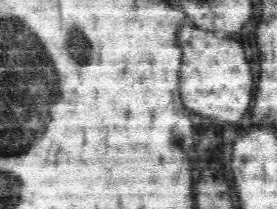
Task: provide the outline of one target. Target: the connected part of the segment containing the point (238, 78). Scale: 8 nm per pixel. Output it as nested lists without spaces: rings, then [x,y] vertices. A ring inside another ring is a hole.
[[[185,24],[180,32],[181,50],[181,100],[185,108],[207,118],[219,118],[225,122],[237,122],[245,116],[253,100],[251,66],[239,42],[217,38],[211,32],[193,24]]]

